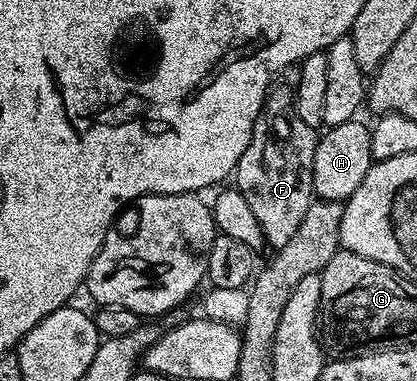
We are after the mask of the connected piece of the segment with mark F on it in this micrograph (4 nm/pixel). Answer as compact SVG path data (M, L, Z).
M298 65L286 66L284 70L275 74L267 89L259 118L255 122L249 148L245 148L233 175L234 185L241 192L241 196L245 196L253 216L257 216L257 224L261 224L264 243L271 248L283 246L293 236L293 232L297 232L301 220L305 220L305 212L309 212L309 204L315 198L313 156L317 134L309 128L309 124L305 124L305 120L301 120L301 116L297 116L295 111L297 80L301 80Z

